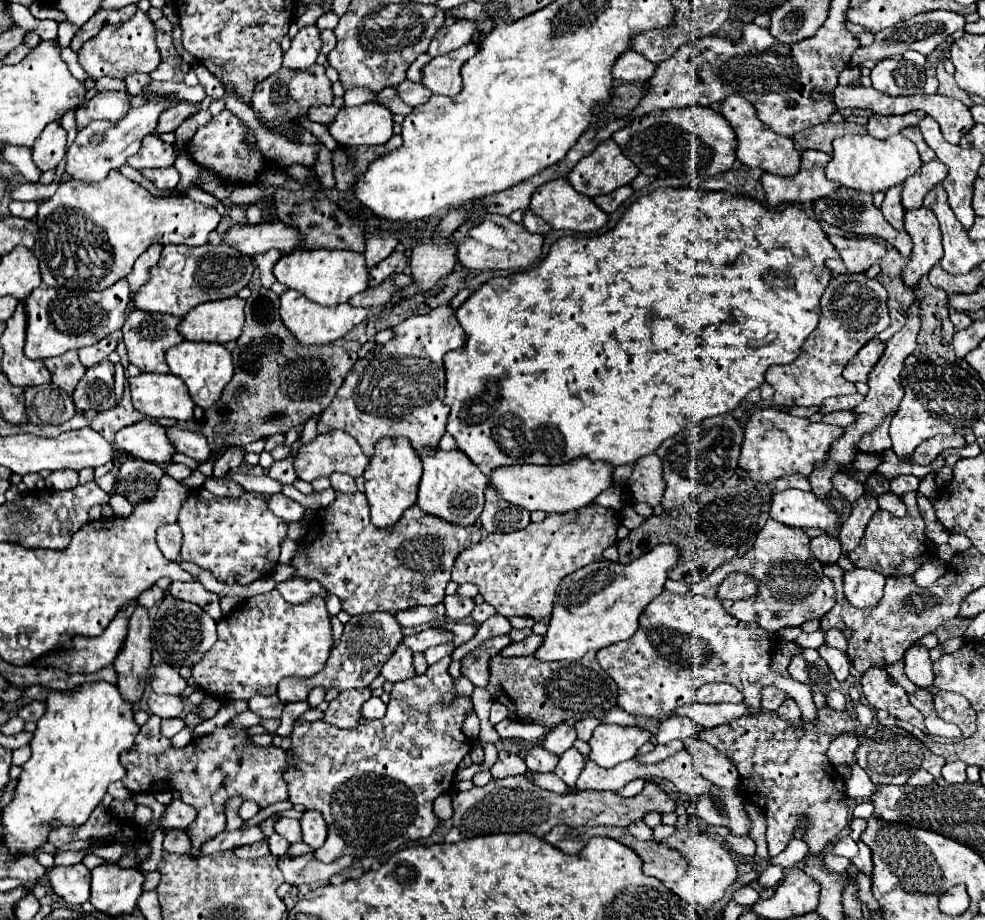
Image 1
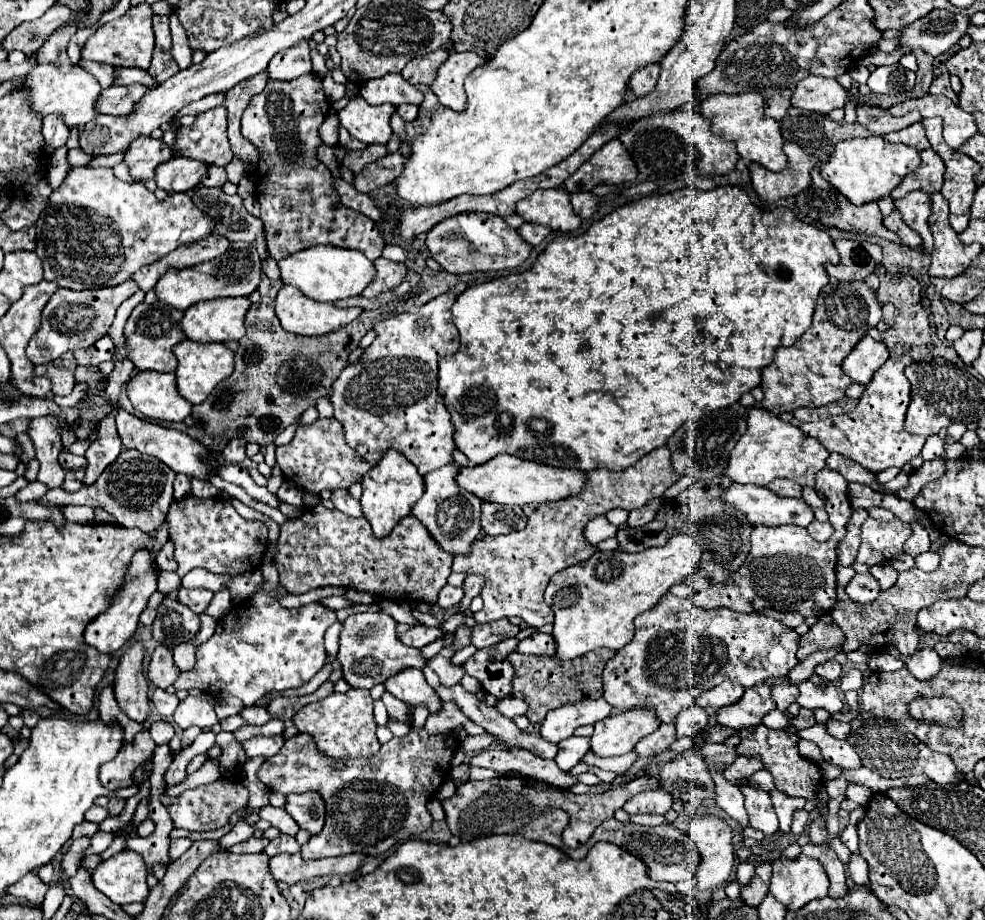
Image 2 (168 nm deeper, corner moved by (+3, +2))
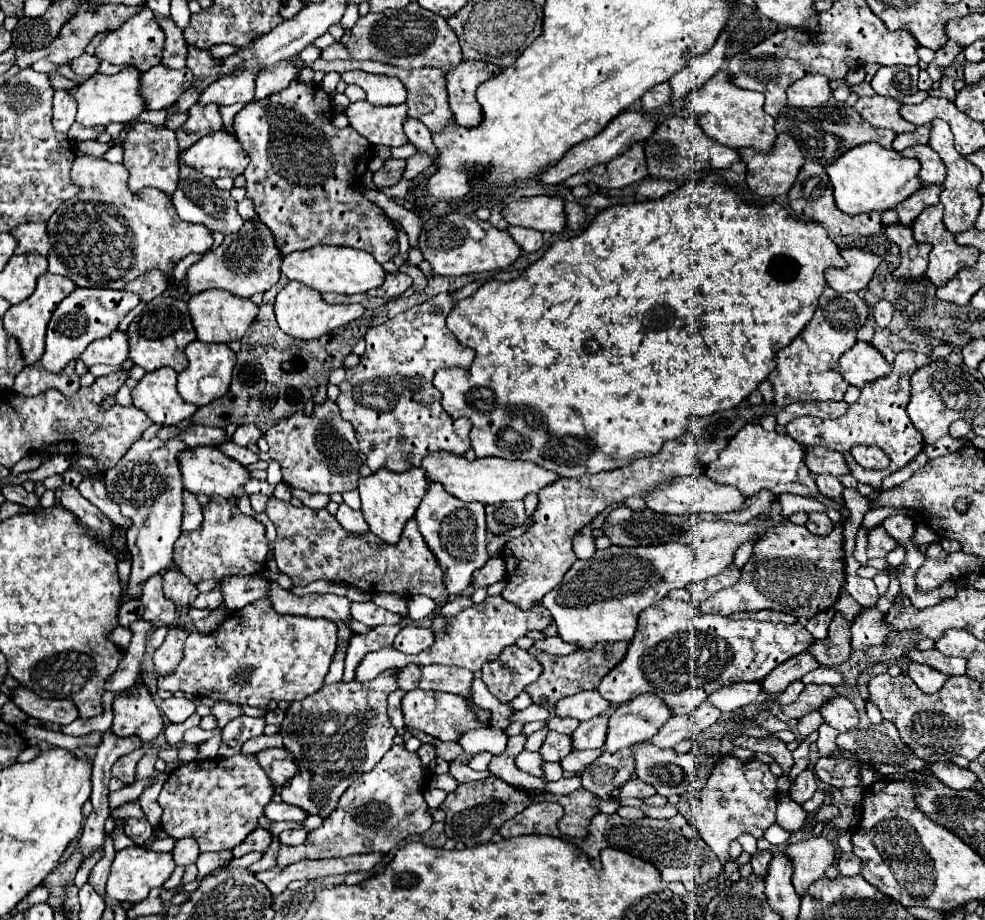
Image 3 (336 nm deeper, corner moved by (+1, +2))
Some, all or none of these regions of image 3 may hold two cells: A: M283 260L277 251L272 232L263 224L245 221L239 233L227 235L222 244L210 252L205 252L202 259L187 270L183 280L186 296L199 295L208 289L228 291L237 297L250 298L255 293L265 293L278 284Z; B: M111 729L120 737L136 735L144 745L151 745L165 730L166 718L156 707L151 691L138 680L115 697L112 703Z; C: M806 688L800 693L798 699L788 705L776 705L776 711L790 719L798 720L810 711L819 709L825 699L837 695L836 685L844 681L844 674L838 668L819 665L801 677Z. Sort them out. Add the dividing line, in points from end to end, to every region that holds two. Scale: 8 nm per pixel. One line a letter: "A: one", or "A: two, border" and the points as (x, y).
A: one
B: one
C: two, border (805, 685), (814, 682), (828, 684), (835, 688)

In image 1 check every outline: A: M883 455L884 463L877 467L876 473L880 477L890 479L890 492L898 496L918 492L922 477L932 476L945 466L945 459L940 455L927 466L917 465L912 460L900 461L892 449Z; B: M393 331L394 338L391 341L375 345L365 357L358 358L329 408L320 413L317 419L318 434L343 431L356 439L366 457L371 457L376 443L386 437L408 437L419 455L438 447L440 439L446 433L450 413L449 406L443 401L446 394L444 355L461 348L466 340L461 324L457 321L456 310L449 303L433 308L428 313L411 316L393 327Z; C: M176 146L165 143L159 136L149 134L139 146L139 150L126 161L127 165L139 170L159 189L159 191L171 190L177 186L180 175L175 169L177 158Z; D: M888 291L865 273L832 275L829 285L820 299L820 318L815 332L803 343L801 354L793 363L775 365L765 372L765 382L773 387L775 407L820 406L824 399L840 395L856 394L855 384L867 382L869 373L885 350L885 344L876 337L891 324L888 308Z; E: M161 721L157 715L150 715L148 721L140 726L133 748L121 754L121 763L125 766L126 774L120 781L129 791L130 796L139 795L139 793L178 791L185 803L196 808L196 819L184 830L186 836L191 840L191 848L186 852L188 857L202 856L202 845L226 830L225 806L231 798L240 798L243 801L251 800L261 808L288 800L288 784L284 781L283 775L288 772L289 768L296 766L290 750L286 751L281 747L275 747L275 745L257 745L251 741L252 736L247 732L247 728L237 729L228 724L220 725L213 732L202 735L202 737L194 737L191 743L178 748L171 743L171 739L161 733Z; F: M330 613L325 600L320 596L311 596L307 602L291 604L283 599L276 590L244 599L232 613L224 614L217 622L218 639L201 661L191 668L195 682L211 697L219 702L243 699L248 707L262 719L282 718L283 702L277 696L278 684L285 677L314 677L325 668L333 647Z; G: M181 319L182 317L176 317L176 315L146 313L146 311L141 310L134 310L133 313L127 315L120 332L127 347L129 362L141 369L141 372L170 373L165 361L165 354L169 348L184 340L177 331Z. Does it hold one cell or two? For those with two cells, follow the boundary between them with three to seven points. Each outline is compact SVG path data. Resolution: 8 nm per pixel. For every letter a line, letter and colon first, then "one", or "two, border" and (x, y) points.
A: two, border (921, 479), (914, 474), (907, 473), (895, 476), (890, 480)
B: one
C: two, border (173, 166), (148, 167), (139, 170)
D: two, border (875, 337), (873, 336), (846, 363), (842, 370), (841, 374), (854, 384)
E: one
F: two, border (275, 694), (256, 695), (248, 701)
G: one

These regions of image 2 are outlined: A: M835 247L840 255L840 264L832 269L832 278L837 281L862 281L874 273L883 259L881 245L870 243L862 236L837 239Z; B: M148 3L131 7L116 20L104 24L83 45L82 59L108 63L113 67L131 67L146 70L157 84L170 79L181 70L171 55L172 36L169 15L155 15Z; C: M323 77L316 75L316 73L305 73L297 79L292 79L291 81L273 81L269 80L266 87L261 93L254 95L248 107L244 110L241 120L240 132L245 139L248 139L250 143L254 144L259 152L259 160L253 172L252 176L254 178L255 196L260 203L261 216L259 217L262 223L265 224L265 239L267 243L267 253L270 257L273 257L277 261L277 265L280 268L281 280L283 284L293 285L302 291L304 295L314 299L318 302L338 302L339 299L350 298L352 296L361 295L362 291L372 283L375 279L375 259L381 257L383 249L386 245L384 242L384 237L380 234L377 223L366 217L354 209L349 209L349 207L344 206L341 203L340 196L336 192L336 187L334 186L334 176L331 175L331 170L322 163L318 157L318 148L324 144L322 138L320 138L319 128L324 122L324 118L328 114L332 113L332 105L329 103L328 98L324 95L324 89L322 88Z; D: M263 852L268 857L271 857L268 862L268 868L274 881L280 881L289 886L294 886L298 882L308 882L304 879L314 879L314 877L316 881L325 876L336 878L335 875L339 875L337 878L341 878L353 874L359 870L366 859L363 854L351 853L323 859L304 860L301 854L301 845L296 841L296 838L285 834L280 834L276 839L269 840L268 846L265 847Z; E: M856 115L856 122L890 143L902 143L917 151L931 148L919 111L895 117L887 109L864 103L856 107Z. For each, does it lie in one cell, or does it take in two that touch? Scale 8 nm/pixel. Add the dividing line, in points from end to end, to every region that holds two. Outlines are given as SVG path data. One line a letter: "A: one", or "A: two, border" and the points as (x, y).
A: one
B: two, border (152, 13), (151, 23), (154, 33), (154, 47), (149, 66), (146, 70)
C: two, border (277, 261), (313, 244), (334, 244), (360, 250), (372, 262)
D: two, border (300, 852), (278, 853), (271, 858)
E: two, border (920, 122), (914, 122), (882, 135)

